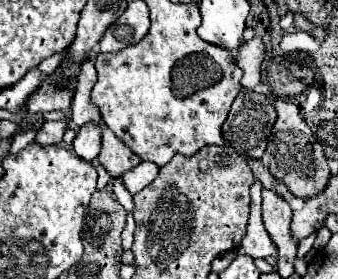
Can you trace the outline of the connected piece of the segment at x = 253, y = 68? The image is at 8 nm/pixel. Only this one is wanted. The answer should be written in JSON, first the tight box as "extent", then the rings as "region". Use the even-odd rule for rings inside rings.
{"extent":[236,37,266,89],"region":[[[254,37],[252,41],[246,41],[236,51],[236,63],[244,71],[242,85],[246,89],[254,89],[256,85],[260,85],[260,81],[262,81],[262,77],[260,77],[260,65],[264,61],[264,55],[266,55],[266,47],[264,47],[264,43],[262,43],[260,37]]]}

